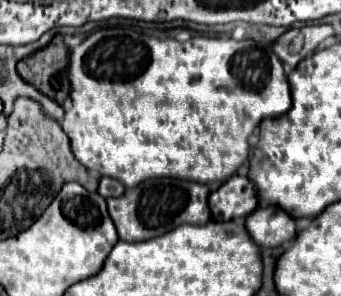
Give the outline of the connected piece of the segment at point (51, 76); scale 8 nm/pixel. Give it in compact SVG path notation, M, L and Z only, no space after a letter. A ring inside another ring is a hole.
M55 35L47 47L19 61L17 71L29 85L45 93L45 97L57 101L59 105L65 103L69 95L67 49L59 35Z

